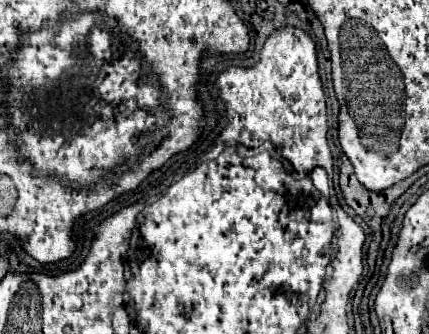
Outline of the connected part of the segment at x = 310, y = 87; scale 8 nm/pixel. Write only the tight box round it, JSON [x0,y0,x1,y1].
[215,25,333,173]

